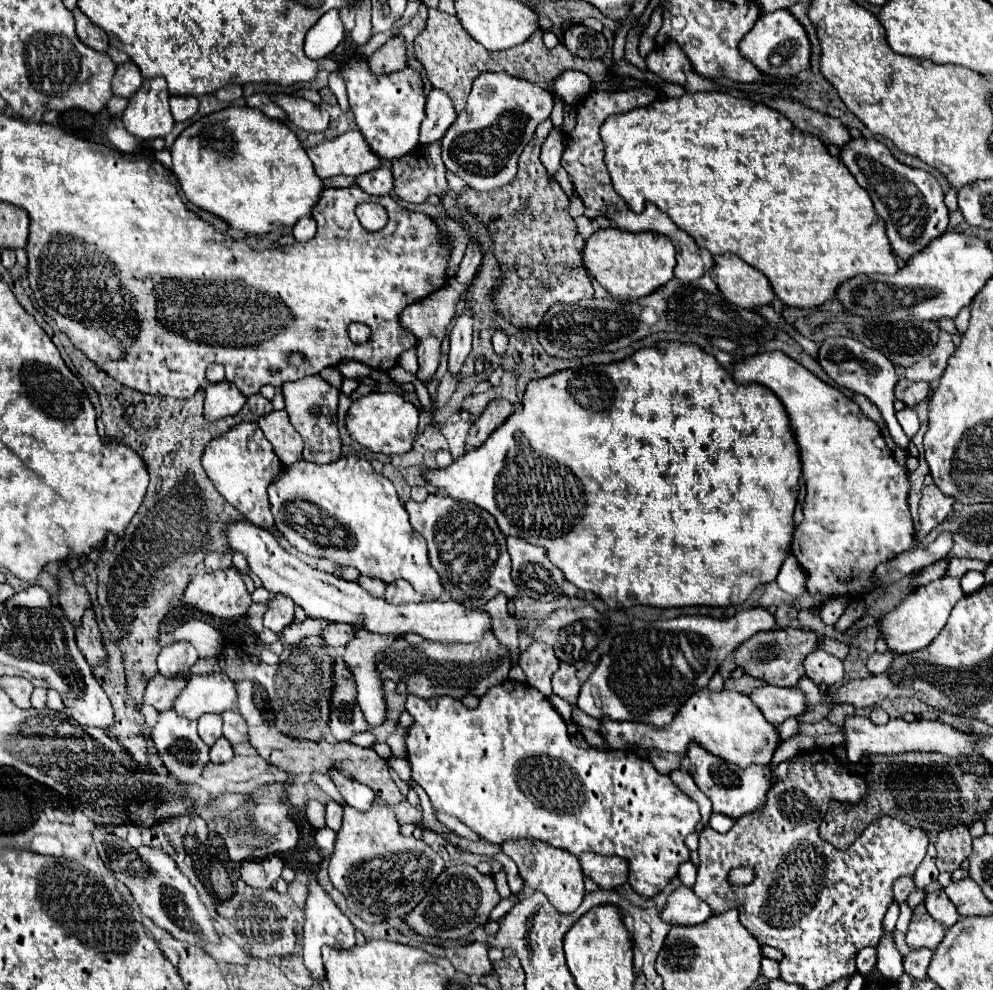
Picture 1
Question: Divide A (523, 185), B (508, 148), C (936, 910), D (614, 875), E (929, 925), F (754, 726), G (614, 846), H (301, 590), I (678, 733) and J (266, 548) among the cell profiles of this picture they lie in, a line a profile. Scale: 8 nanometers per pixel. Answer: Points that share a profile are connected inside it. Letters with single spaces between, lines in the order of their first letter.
A
B
C
D
E
F I
G
H J

